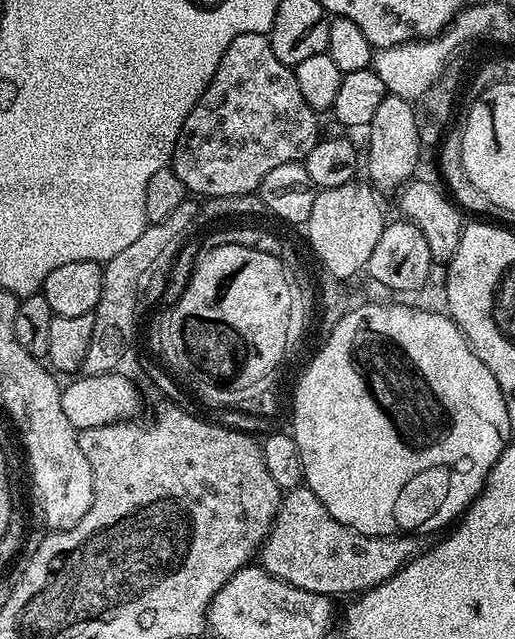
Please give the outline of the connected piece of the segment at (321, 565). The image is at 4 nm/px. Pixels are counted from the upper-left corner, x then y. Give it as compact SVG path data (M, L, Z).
M307 485L287 492L280 500L280 508L264 544L258 552L259 566L266 573L306 589L329 597L355 596L382 585L394 573L398 573L410 561L424 554L426 543L419 534L363 535L342 525L320 504L318 497Z

